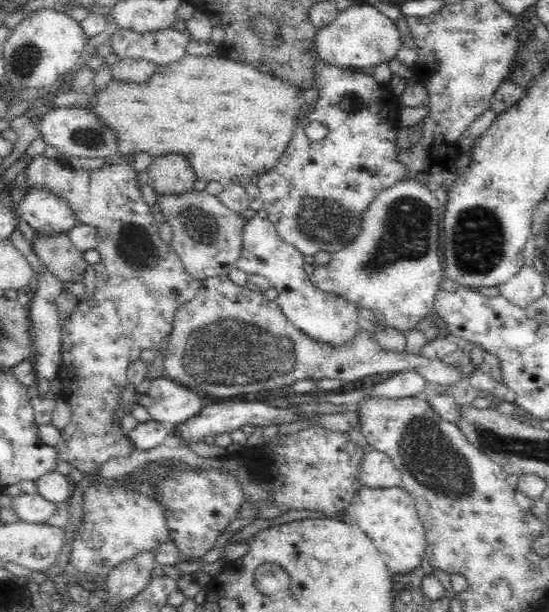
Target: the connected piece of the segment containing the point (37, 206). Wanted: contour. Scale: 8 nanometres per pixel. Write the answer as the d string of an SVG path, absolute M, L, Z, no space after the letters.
M45 189L27 190L16 211L35 234L43 237L67 234L79 223L67 201Z

